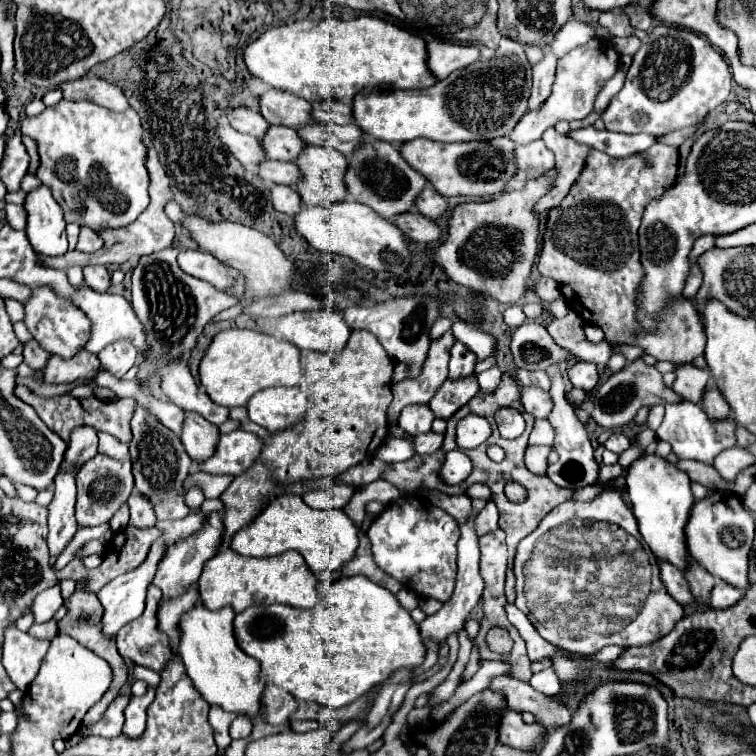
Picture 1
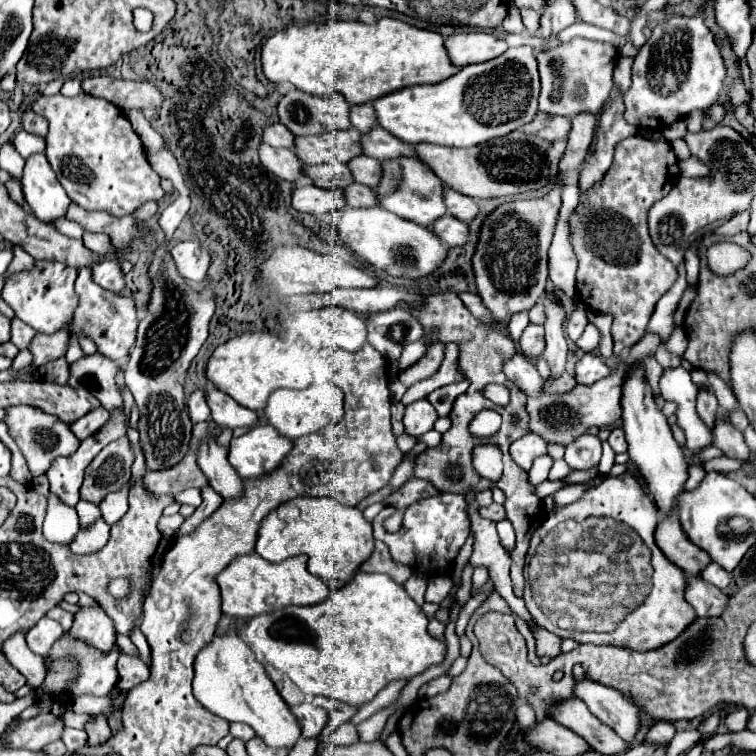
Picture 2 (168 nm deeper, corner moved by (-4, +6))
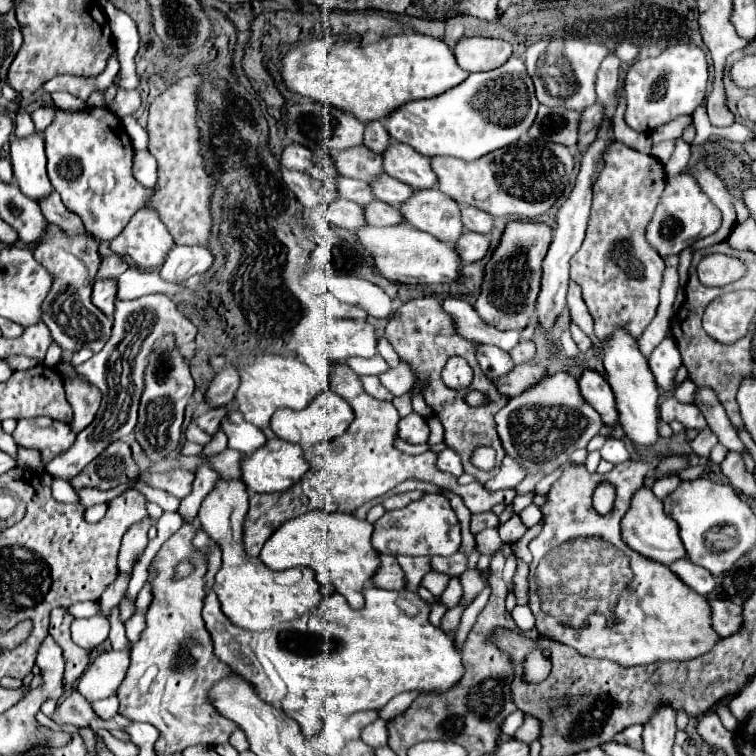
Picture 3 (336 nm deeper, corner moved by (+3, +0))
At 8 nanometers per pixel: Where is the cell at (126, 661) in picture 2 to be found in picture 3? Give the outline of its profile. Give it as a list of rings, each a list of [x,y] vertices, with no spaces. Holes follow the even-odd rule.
[[[113,608],[113,614],[111,614],[111,634],[109,634],[109,640],[111,640],[113,650],[125,650],[129,646],[129,640],[125,636],[125,628],[117,620],[117,608]]]

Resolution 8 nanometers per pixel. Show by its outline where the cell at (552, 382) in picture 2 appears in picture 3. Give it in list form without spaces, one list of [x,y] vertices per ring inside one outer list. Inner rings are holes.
[[[521,364],[514,368],[507,376],[501,377],[501,382],[495,382],[499,392],[507,396],[517,396],[523,390],[529,390],[531,380],[541,380],[547,374],[543,364]]]

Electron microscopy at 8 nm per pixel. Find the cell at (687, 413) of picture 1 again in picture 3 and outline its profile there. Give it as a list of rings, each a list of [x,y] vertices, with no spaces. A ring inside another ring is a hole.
[[[665,338],[653,350],[653,354],[649,358],[649,366],[651,366],[651,372],[655,376],[657,386],[661,390],[673,394],[677,390],[675,374],[677,374],[677,368],[681,366],[681,356],[679,356],[679,350],[671,338]]]

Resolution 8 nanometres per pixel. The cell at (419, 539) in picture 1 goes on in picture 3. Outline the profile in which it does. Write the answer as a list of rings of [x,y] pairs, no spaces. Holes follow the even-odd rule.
[[[425,494],[405,508],[385,512],[377,522],[371,536],[373,548],[391,556],[451,556],[461,546],[461,524],[441,494]]]

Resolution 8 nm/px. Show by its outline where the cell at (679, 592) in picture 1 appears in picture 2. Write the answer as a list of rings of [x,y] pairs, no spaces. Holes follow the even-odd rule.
[[[690,578],[686,588],[686,600],[692,604],[698,616],[720,616],[728,604],[728,594],[700,578]]]

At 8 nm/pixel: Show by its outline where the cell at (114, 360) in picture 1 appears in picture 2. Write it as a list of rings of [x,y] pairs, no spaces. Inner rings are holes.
[[[80,268],[78,278],[76,278],[76,294],[78,294],[78,306],[76,312],[72,314],[72,322],[68,324],[70,336],[92,336],[92,342],[96,344],[98,352],[112,358],[112,360],[124,360],[128,356],[130,346],[134,344],[136,338],[136,328],[138,328],[138,314],[134,308],[134,300],[108,292],[100,288],[98,284],[92,282],[92,270],[90,268]]]

